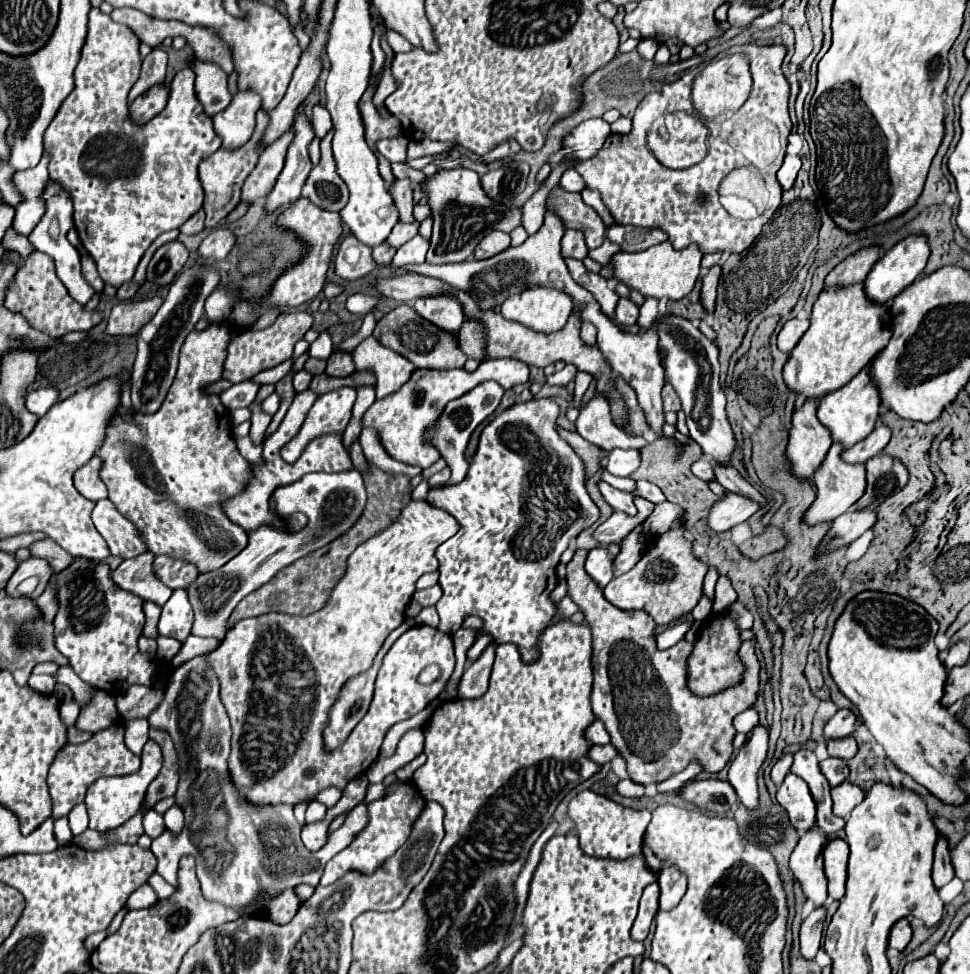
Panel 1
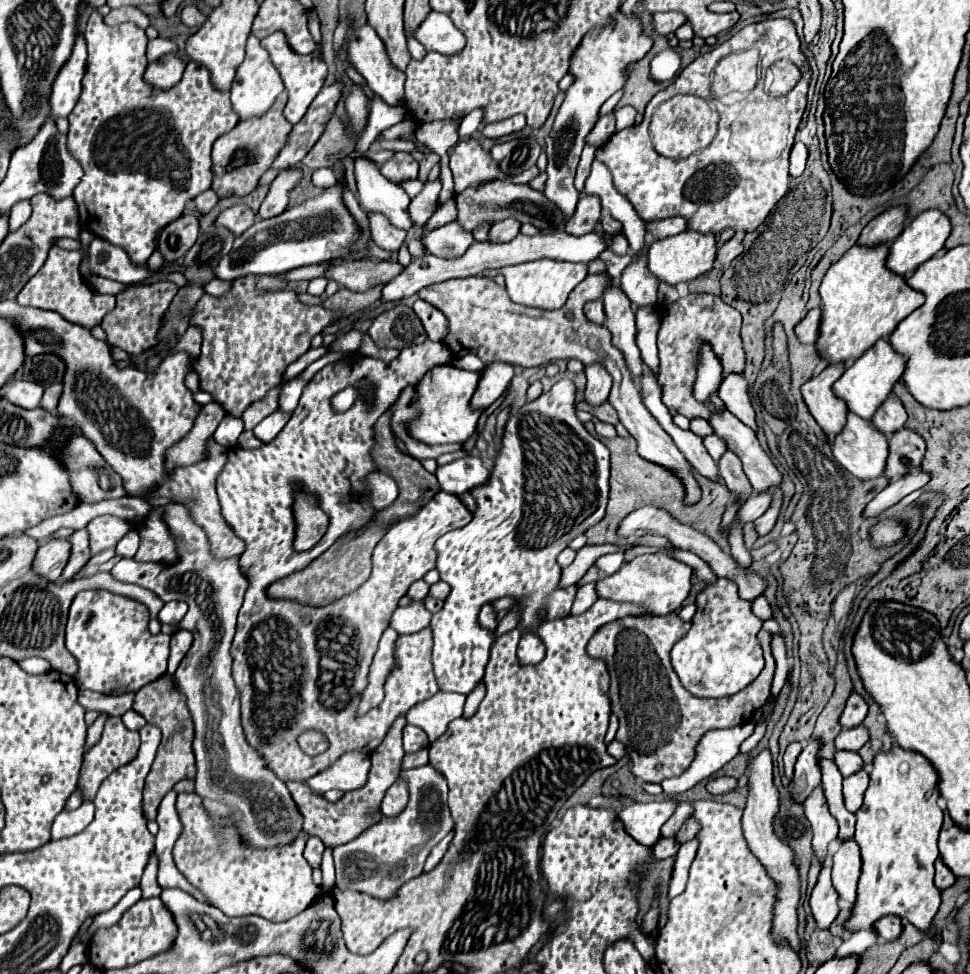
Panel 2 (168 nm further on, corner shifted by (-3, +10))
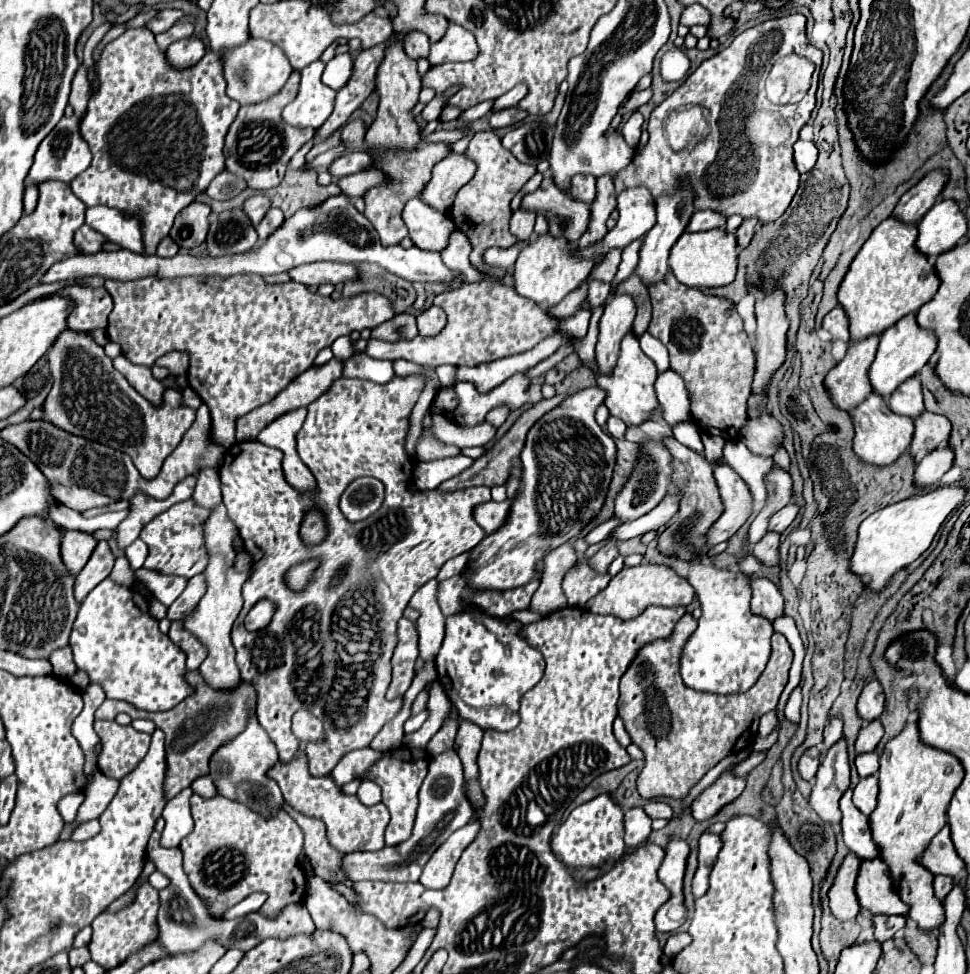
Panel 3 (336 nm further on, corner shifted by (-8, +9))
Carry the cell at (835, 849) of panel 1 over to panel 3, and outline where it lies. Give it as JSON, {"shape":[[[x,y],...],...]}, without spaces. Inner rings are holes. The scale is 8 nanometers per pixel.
{"shape":[[[881,859],[861,863],[855,893],[859,897],[859,905],[869,909],[873,915],[909,915],[909,907],[903,905],[901,897],[897,897],[893,879],[889,877],[889,867]]]}

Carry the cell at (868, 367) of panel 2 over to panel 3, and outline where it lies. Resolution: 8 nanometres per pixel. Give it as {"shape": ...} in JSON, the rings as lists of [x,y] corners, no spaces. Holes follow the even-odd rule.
{"shape":[[[903,317],[901,321],[897,321],[897,325],[885,329],[881,335],[877,357],[869,369],[873,391],[881,395],[891,395],[903,381],[913,377],[931,359],[935,349],[937,349],[937,337],[933,337],[929,329],[921,329],[915,317]]]}

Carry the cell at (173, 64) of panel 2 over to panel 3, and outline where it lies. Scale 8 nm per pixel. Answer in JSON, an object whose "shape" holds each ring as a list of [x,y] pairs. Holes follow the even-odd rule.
{"shape":[[[187,37],[167,47],[167,59],[177,69],[187,69],[195,65],[203,55],[205,55],[205,43],[197,37]]]}

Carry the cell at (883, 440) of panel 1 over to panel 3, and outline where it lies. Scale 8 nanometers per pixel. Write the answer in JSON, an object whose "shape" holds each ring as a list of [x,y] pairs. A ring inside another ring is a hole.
{"shape":[[[911,377],[909,381],[905,381],[891,397],[889,397],[889,407],[893,409],[893,413],[899,415],[907,415],[911,419],[919,417],[925,407],[923,407],[923,391],[921,391],[921,381],[917,381],[915,377]]]}

